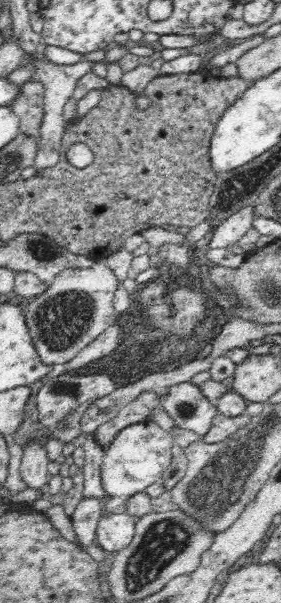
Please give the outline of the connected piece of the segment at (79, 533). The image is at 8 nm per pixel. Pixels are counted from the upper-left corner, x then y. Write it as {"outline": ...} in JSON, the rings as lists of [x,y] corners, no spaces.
{"outline":[[[83,497],[70,517],[78,542],[77,546],[83,550],[96,543],[96,528],[105,512],[103,501],[97,497]]]}

